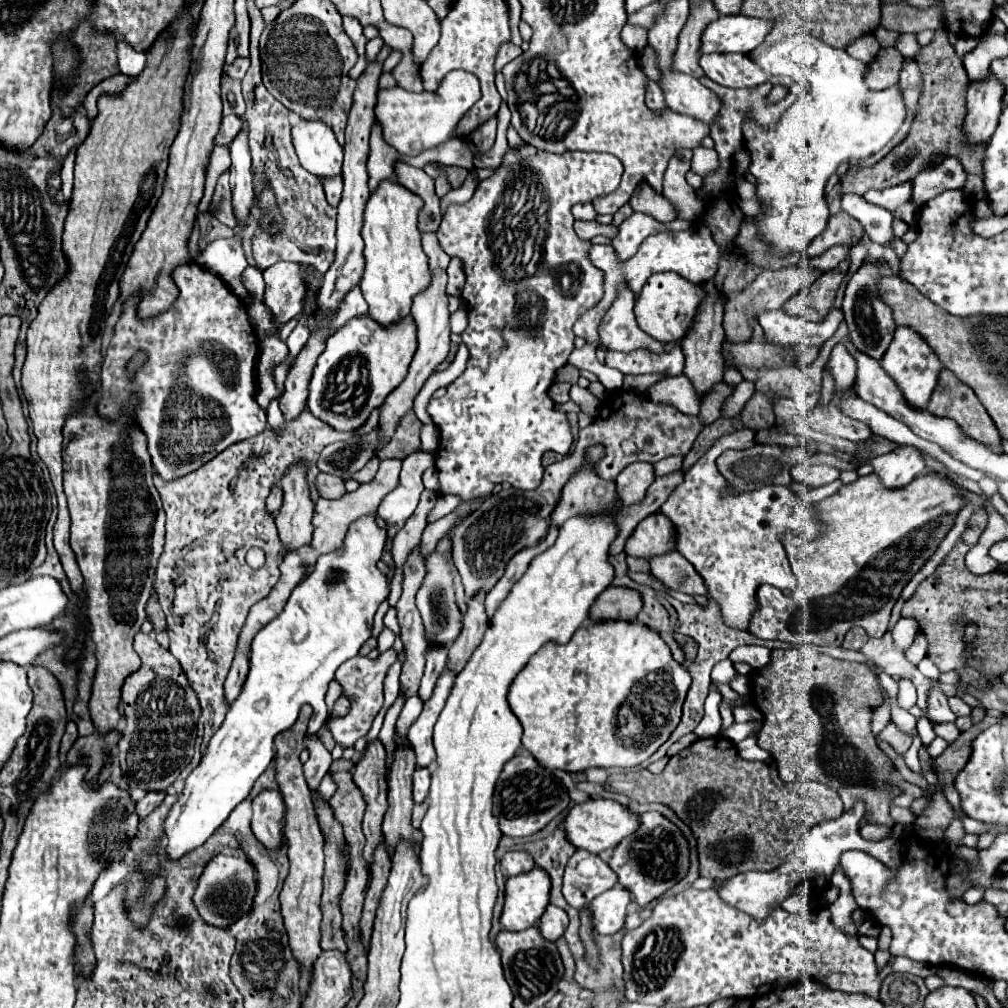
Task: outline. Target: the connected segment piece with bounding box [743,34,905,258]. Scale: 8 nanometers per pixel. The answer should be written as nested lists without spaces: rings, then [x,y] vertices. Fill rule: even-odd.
[[[795,34],[795,36],[785,38],[785,40],[779,42],[779,44],[771,46],[767,52],[763,52],[763,56],[757,58],[757,66],[763,68],[763,70],[769,74],[770,78],[775,78],[775,76],[791,78],[791,80],[801,88],[801,90],[799,90],[799,98],[795,98],[793,106],[789,106],[791,108],[787,108],[787,110],[783,112],[781,120],[775,122],[773,126],[763,128],[763,126],[759,126],[755,120],[751,120],[751,118],[745,118],[745,122],[743,122],[745,146],[751,150],[751,158],[753,158],[753,162],[751,162],[751,166],[749,166],[749,172],[751,172],[751,174],[755,176],[755,180],[757,180],[757,184],[755,184],[755,186],[757,186],[757,200],[759,200],[759,204],[761,204],[761,214],[759,214],[757,218],[749,218],[749,220],[751,220],[751,222],[755,224],[755,228],[757,228],[757,240],[765,242],[765,244],[769,246],[769,252],[771,252],[773,256],[777,256],[777,258],[787,258],[787,256],[791,256],[791,254],[795,254],[795,252],[805,254],[807,248],[809,248],[809,244],[825,230],[827,220],[829,220],[829,210],[827,210],[827,204],[825,204],[825,196],[823,196],[823,194],[825,194],[825,184],[827,184],[829,176],[835,174],[837,166],[839,166],[841,162],[845,162],[845,160],[861,160],[861,158],[867,158],[867,156],[879,152],[879,150],[895,136],[895,132],[897,132],[899,126],[903,124],[903,120],[905,120],[905,104],[903,104],[903,96],[901,96],[901,92],[899,92],[897,86],[891,86],[891,88],[887,88],[887,90],[883,90],[883,92],[871,92],[871,90],[867,90],[865,78],[863,78],[865,72],[867,72],[867,64],[863,64],[863,62],[851,58],[845,50],[835,50],[835,48],[831,48],[829,44],[825,44],[825,42],[817,40],[817,38],[813,38],[811,34]]]

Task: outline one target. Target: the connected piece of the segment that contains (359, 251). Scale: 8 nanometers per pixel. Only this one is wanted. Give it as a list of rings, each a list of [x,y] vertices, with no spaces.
[[[371,62],[365,72],[357,80],[355,96],[353,96],[353,106],[349,112],[349,122],[345,130],[345,162],[343,162],[343,198],[339,202],[339,216],[337,216],[337,254],[335,262],[329,268],[329,272],[323,278],[323,286],[319,292],[319,310],[317,312],[333,312],[339,302],[345,298],[347,290],[357,286],[363,276],[363,238],[361,238],[361,228],[363,228],[363,210],[369,198],[369,188],[367,188],[367,156],[369,156],[369,134],[375,124],[375,114],[373,108],[377,104],[377,94],[379,94],[379,78],[383,74],[383,62]]]

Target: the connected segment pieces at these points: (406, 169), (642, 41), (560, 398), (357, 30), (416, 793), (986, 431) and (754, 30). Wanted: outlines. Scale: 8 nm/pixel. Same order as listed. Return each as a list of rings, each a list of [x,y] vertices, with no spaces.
[[[399,162],[395,166],[395,176],[399,178],[397,182],[401,186],[405,186],[413,194],[417,194],[423,202],[439,202],[439,198],[435,194],[435,188],[433,188],[433,178],[429,178],[423,170]]]
[[[625,24],[621,30],[621,40],[635,52],[641,52],[647,46],[647,30],[643,26]]]
[[[557,382],[557,384],[553,384],[551,386],[551,398],[555,398],[555,402],[557,404],[565,404],[565,402],[569,402],[569,384],[565,384],[565,382]]]
[[[343,18],[343,28],[345,28],[345,32],[347,32],[347,36],[351,38],[351,42],[353,42],[353,46],[355,46],[355,50],[357,50],[357,54],[363,54],[365,56],[365,36],[363,36],[363,26],[355,20],[355,18]]]
[[[417,768],[413,774],[413,800],[421,804],[427,798],[429,792],[429,776],[431,772],[427,768]]]
[[[943,368],[939,372],[939,380],[937,380],[937,386],[927,404],[927,410],[931,410],[931,414],[937,414],[941,418],[951,418],[951,420],[959,422],[959,426],[963,426],[963,432],[969,438],[975,438],[975,442],[983,442],[985,446],[991,446],[991,450],[1003,452],[999,430],[995,430],[995,424],[991,422],[991,418],[987,418],[987,410],[983,410],[983,406],[979,406],[979,398],[975,396],[975,392],[967,384],[957,380],[957,376],[951,374],[947,368]]]
[[[741,14],[735,16],[719,16],[707,30],[703,30],[703,46],[701,54],[711,52],[741,52],[749,54],[755,50],[771,30],[771,22],[763,18],[745,18]]]

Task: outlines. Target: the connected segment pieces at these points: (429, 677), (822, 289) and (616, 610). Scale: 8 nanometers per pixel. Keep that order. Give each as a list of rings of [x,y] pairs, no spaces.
[[[431,646],[425,656],[427,656],[427,666],[425,666],[425,674],[421,678],[421,688],[419,688],[419,698],[423,702],[427,702],[427,698],[431,698],[431,690],[435,688],[439,674],[445,670],[447,648],[445,646]]]
[[[849,260],[839,262],[835,270],[821,274],[813,284],[805,286],[801,292],[791,296],[789,302],[783,304],[783,312],[791,316],[809,318],[813,322],[823,320],[827,312],[833,308],[835,292],[843,282],[847,270],[849,270]]]
[[[609,586],[599,594],[595,604],[589,610],[589,620],[607,622],[607,620],[633,620],[641,610],[641,594],[631,588],[613,588]]]

